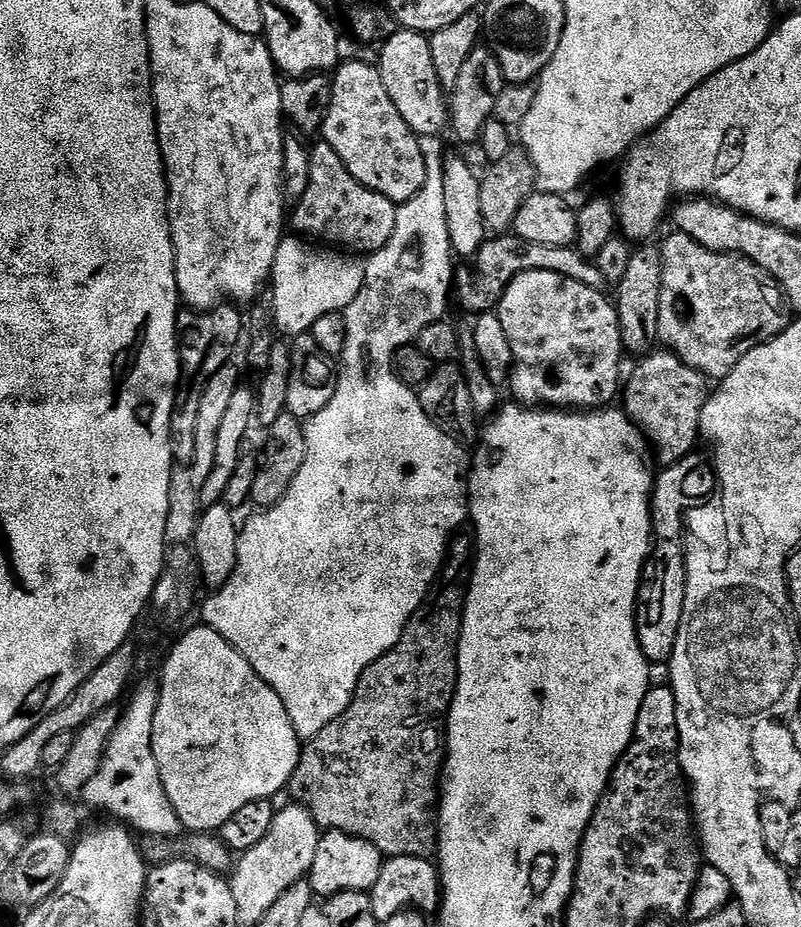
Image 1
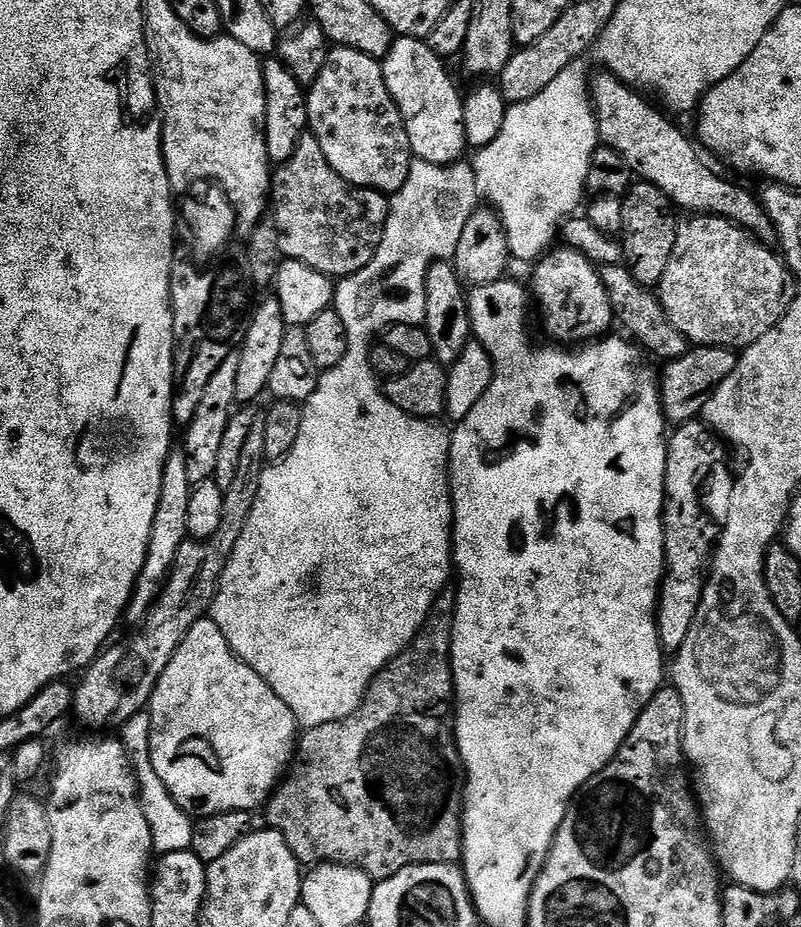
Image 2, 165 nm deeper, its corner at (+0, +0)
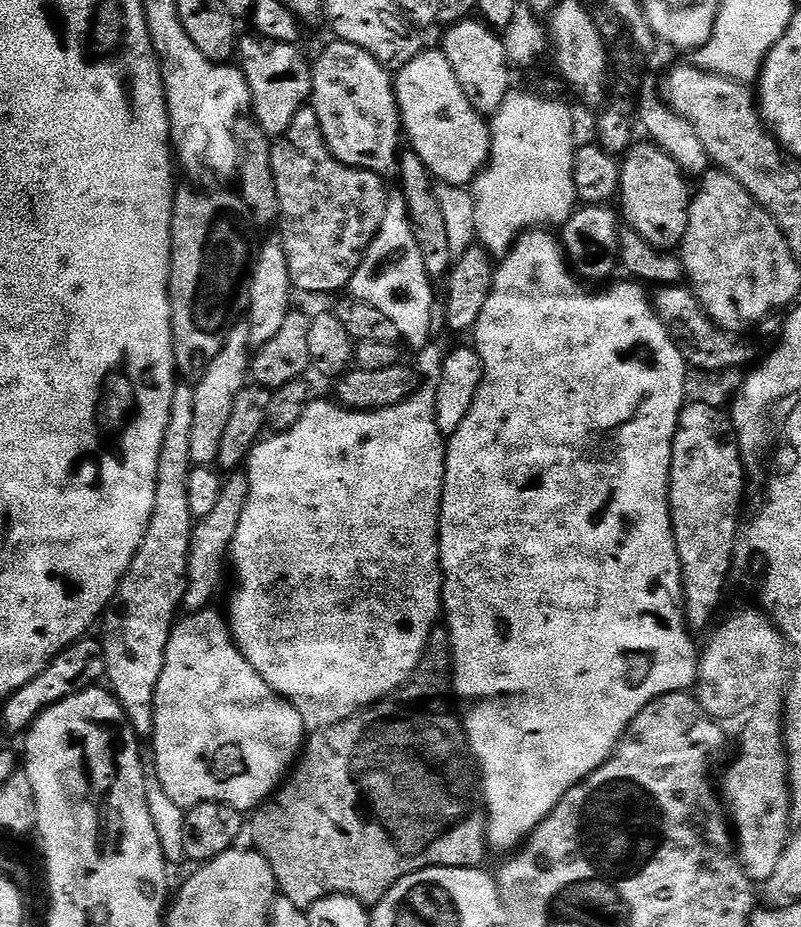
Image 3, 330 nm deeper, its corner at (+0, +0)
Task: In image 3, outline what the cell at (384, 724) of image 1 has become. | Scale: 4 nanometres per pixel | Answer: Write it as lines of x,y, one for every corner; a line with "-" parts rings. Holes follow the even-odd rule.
432,651
427,653
422,668
423,671
413,676
404,687
396,689
391,696
377,700
375,704
363,710
357,710
340,724
315,729
305,739
304,747
290,775
281,783
274,798
265,800
255,809
250,820
255,851
263,854
266,862
270,862
270,870
274,870
279,895
290,898
294,906
307,910
314,902
327,896
352,896
365,906
375,906
403,876
409,876
423,868
479,868
485,863
484,855
490,852
488,814
478,765
472,755
472,749
468,746
468,736
464,733
461,717
457,713
455,716
448,709
450,668
447,663
440,664
439,654

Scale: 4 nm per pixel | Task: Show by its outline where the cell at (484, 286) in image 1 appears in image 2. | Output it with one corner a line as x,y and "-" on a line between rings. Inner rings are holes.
623,263
605,264
599,269
599,274
608,291
615,319
619,323
621,320
625,328
623,331
633,332
628,334
635,337
653,357
656,355
660,362
667,362
682,358
690,351
690,341
674,326
660,304
659,295
651,287
637,282
629,268

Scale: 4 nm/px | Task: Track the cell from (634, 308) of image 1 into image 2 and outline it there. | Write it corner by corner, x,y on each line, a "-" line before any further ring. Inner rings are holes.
633,183
623,197
624,231
622,247
626,267
634,274
634,278
645,286
659,285
666,274
666,266
670,266
670,254
674,254
674,242
678,227
677,213
668,196
653,184

